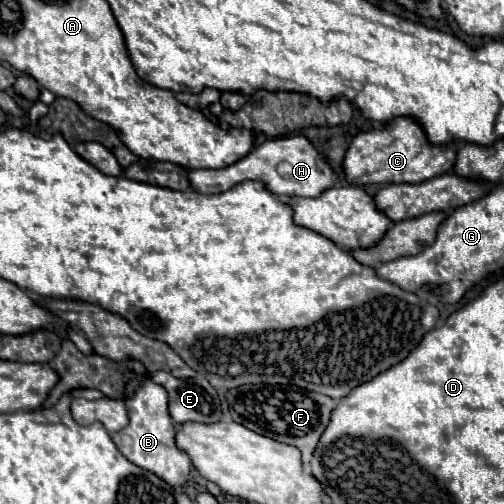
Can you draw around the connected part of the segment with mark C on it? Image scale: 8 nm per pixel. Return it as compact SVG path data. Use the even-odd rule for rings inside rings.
M398 117L392 123L366 131L354 137L350 143L342 169L350 185L372 183L422 183L432 177L452 171L456 159L456 145L432 145L428 143L422 127L410 117Z

